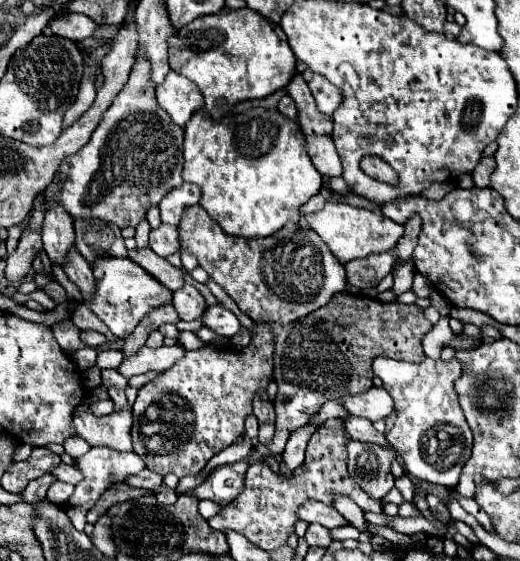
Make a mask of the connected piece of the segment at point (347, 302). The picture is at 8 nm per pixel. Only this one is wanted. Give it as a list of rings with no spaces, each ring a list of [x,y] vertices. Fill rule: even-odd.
[[[337,293],[325,307],[309,313],[303,319],[297,319],[295,323],[269,323],[269,327],[275,333],[273,377],[279,385],[275,399],[277,429],[273,441],[269,445],[259,443],[245,459],[221,467],[221,471],[217,467],[205,479],[205,483],[195,489],[175,489],[177,495],[197,495],[199,501],[211,499],[219,505],[229,505],[241,493],[243,477],[249,465],[253,465],[255,461],[265,461],[269,455],[281,455],[289,435],[301,429],[325,401],[337,399],[341,395],[355,395],[373,387],[371,361],[375,357],[383,355],[419,363],[419,359],[425,357],[421,339],[433,327],[433,323],[415,303],[381,303],[379,299],[365,295]]]

